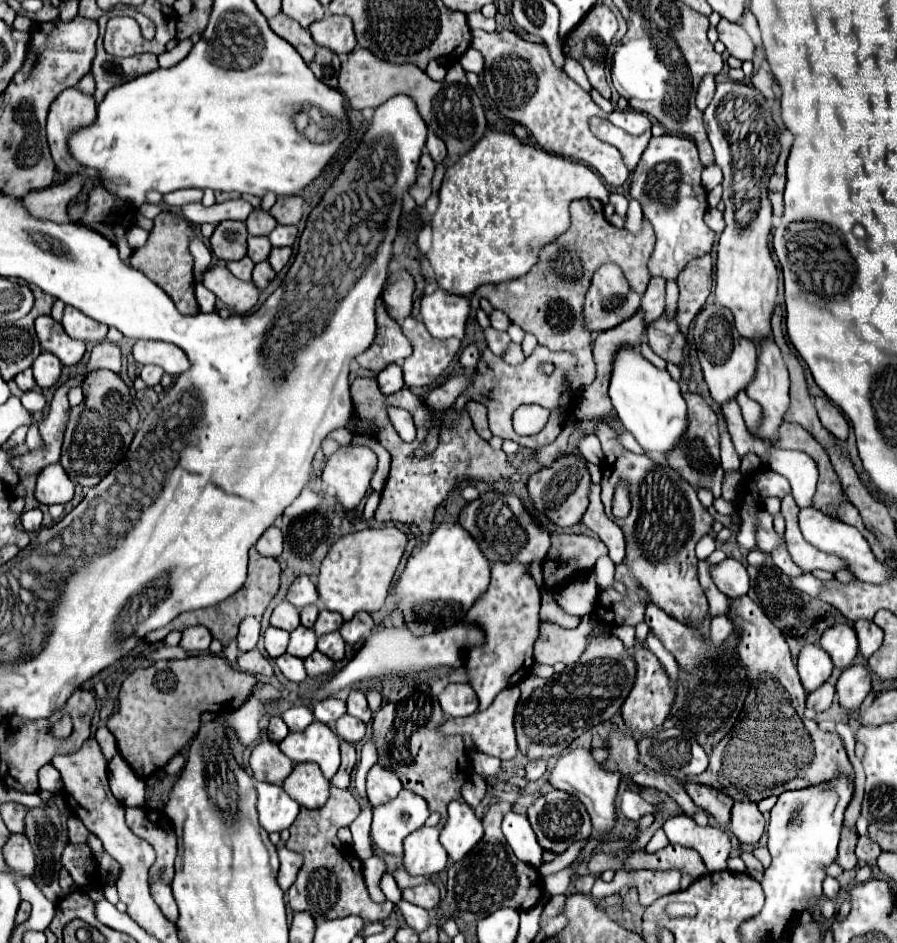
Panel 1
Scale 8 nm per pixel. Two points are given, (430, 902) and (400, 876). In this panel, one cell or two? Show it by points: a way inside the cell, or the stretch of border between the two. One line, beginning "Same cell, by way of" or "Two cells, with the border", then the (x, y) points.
Two cells, with the border (402, 890), (407, 889), (407, 887), (417, 887), (417, 885), (422, 885), (427, 882), (432, 882), (434, 880)

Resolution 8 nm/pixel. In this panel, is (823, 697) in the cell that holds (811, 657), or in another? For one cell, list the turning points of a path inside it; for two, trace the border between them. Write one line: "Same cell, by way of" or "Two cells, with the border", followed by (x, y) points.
Two cells, with the border (808, 692), (815, 691), (815, 689), (818, 689), (825, 681), (828, 681)

